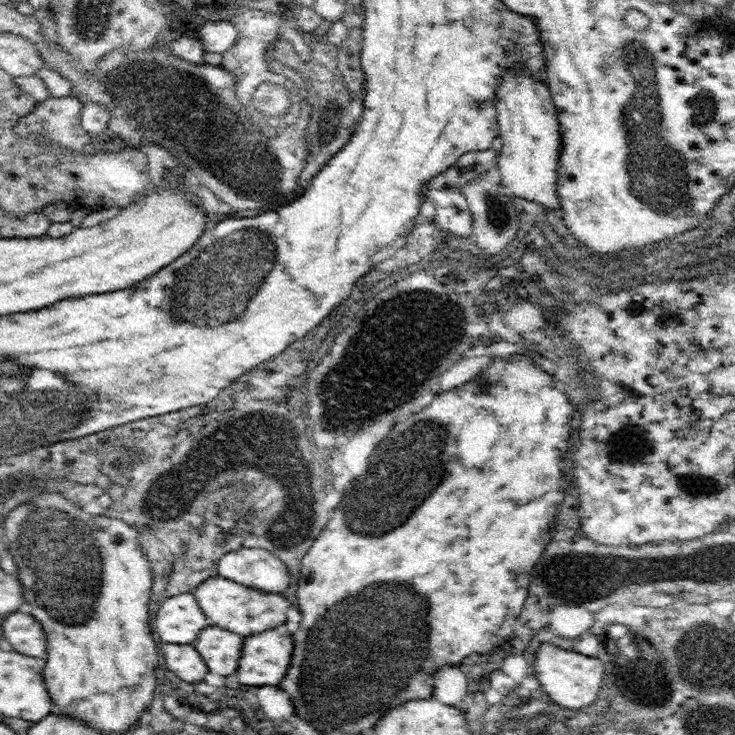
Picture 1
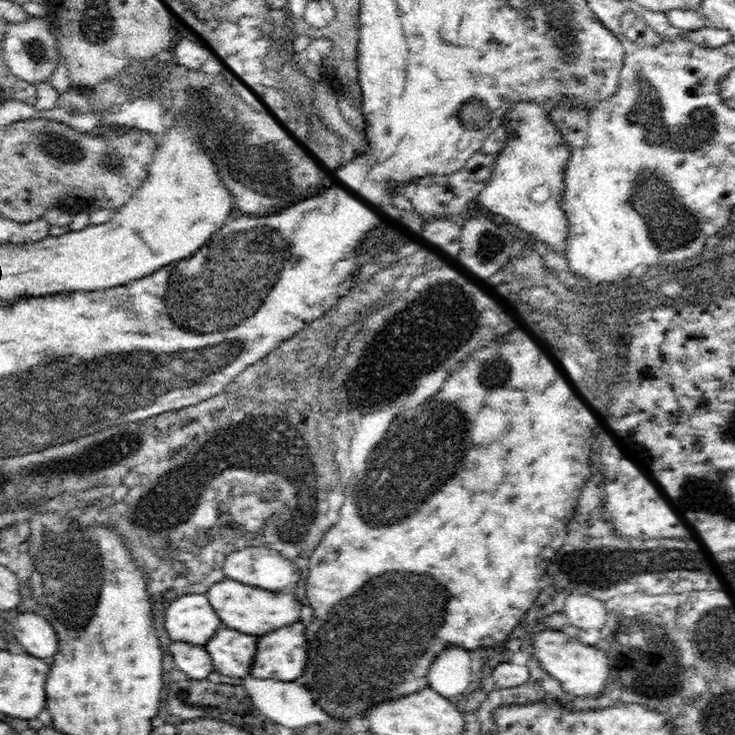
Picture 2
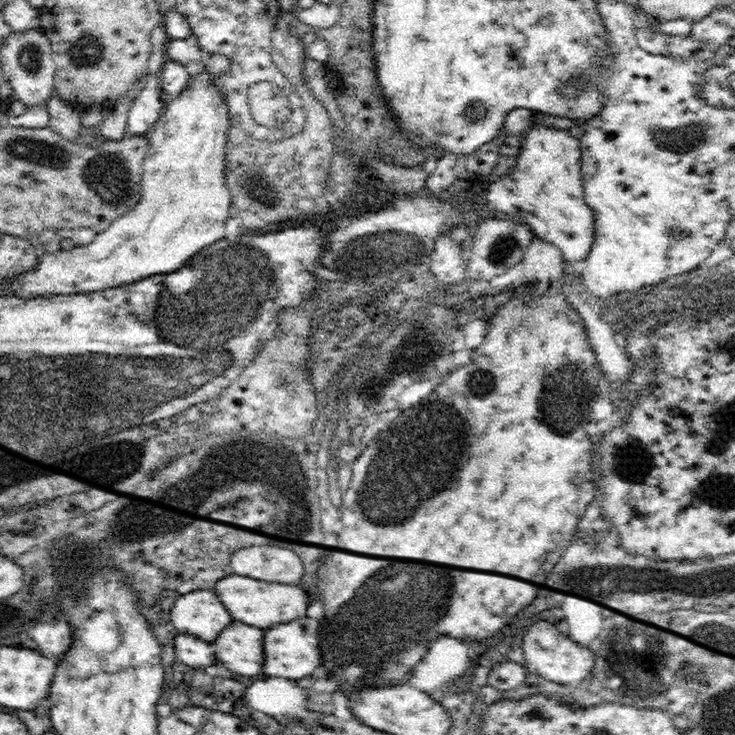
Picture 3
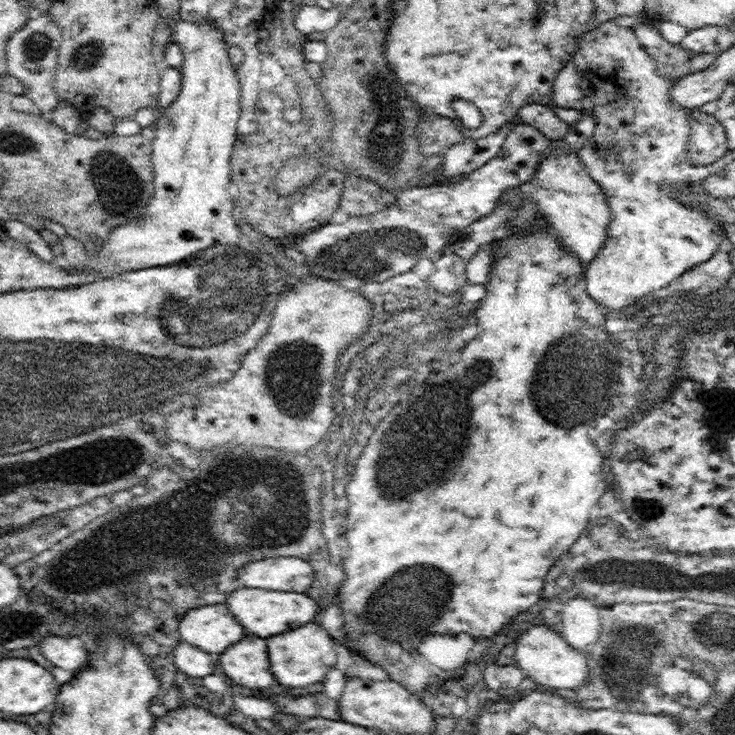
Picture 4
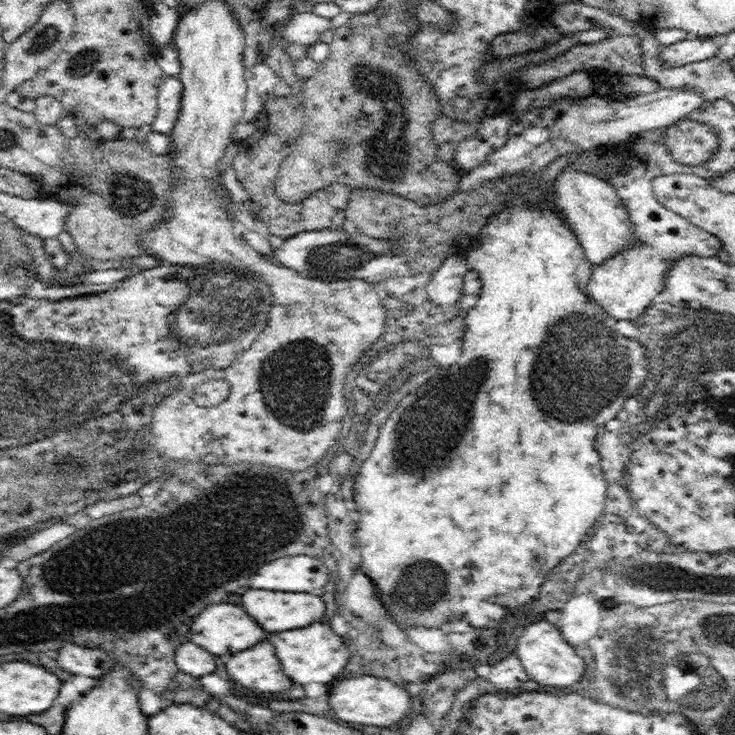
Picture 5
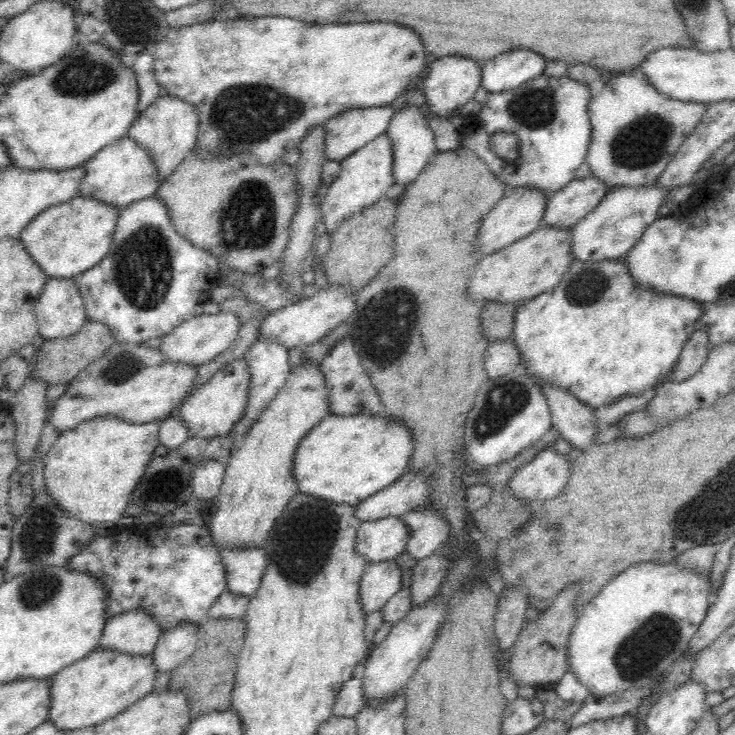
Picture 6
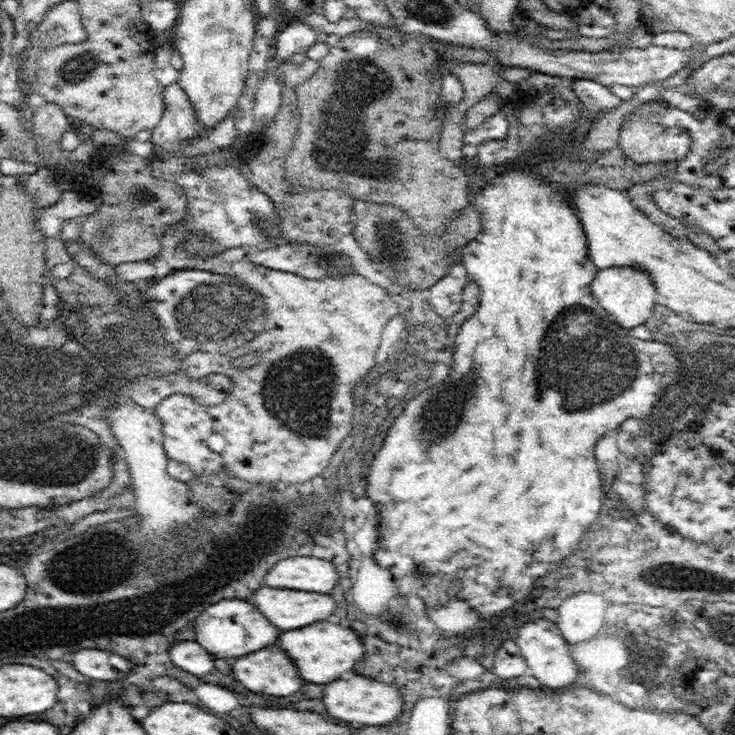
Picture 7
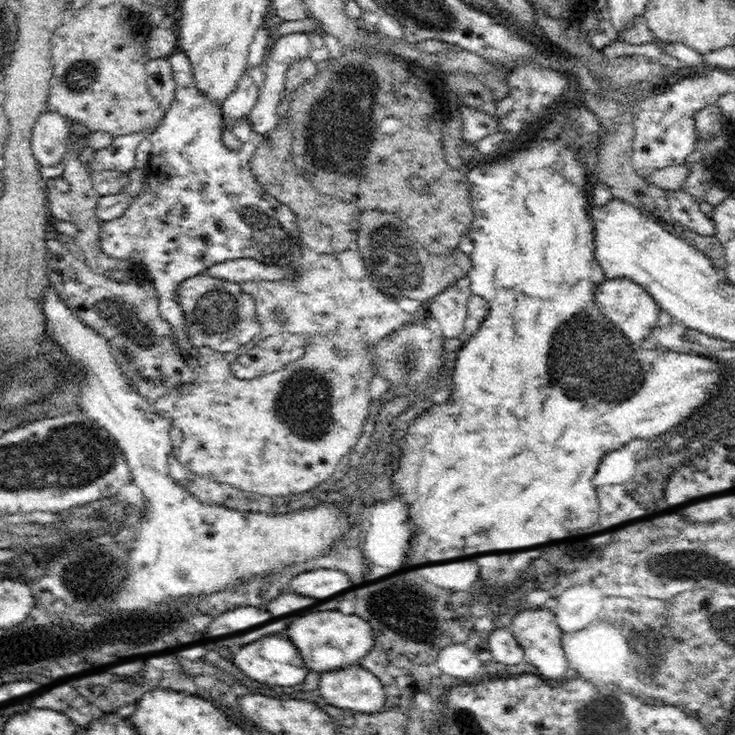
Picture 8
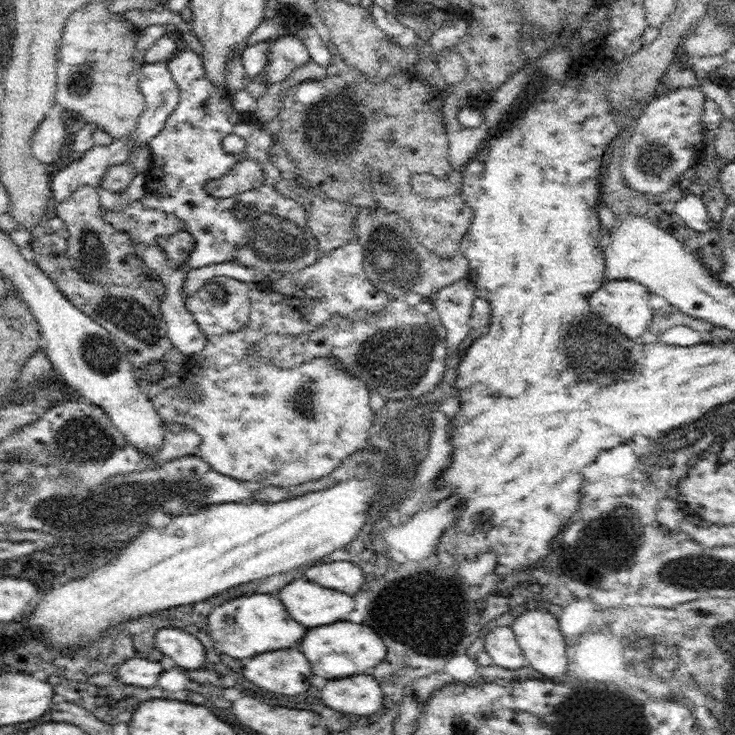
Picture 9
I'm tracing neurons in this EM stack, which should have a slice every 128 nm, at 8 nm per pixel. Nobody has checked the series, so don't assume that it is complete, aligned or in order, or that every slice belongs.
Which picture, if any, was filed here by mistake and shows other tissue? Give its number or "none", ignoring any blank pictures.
6

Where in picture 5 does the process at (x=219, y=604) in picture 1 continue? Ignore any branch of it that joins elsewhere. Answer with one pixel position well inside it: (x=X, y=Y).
(x=275, y=612)

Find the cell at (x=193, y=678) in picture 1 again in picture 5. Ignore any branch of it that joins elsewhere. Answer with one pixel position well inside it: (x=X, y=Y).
(x=190, y=658)

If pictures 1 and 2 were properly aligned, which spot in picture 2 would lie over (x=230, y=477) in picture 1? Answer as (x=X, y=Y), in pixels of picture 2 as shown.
(x=233, y=474)

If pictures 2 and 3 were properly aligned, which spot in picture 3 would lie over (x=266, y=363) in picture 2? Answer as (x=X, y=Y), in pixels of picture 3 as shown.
(x=260, y=372)

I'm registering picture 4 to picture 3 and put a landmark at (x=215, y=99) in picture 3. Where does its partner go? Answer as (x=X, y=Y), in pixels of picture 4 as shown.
(x=216, y=96)

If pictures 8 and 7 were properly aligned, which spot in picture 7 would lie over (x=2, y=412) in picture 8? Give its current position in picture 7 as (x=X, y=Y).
(x=1, y=408)

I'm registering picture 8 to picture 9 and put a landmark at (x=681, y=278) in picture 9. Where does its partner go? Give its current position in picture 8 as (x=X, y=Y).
(x=683, y=284)

